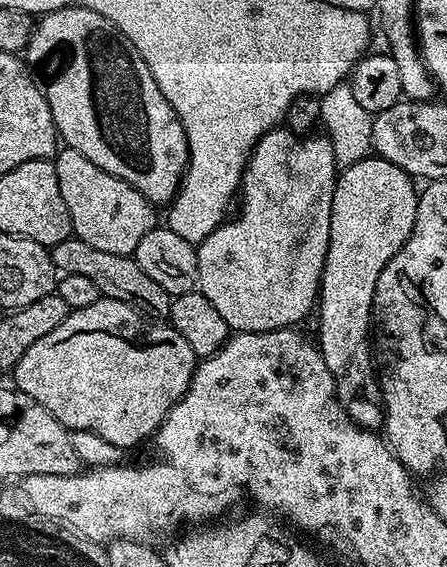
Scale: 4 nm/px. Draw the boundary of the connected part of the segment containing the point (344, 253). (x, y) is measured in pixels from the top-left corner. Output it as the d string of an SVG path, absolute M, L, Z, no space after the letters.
M375 155L345 166L334 181L330 240L316 304L316 342L347 417L372 432L384 423L382 390L372 354L374 290L384 265L405 245L414 228L420 194L414 186L415 180L406 171Z

